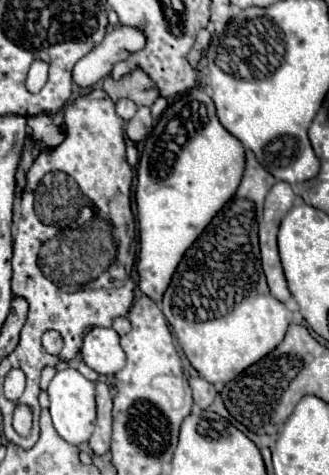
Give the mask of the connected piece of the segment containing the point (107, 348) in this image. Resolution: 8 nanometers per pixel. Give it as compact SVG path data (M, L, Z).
M93 327L93 329L87 333L85 341L83 341L81 357L83 357L83 361L85 361L91 369L95 369L95 371L101 373L101 375L113 375L113 373L117 373L117 371L125 365L125 351L123 351L121 345L119 345L119 335L117 335L115 329Z

